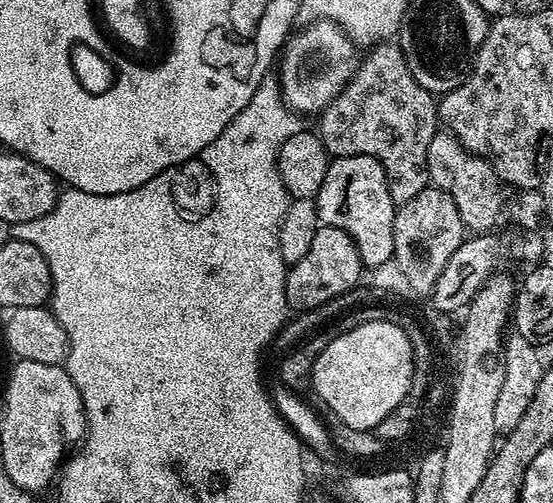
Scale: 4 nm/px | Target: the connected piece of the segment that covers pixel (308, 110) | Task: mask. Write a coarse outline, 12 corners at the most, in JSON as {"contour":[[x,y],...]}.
{"contour":[[331,19],[307,22],[281,52],[291,111],[325,111],[360,51]]}

